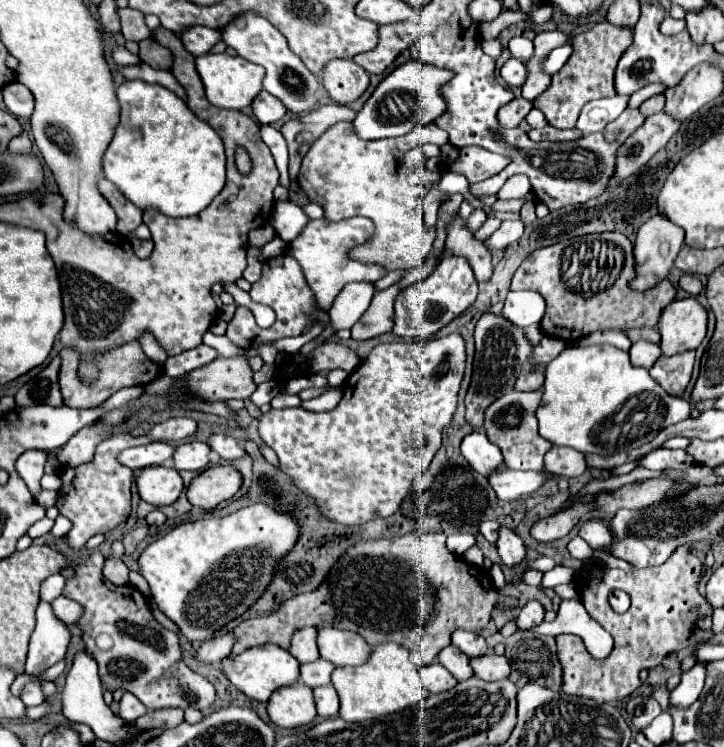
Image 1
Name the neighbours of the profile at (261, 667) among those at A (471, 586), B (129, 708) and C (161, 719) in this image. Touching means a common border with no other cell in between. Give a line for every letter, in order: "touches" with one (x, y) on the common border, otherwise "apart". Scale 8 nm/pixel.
A: touches (260, 645)
B: apart
C: apart

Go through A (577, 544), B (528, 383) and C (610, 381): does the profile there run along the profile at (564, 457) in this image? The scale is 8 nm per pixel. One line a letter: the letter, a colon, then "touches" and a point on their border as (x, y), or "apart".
A: apart
B: apart
C: touches (569, 446)

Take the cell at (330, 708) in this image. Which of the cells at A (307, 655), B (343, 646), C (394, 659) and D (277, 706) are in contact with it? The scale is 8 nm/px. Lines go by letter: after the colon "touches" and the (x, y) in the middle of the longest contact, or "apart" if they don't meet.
A: apart
B: apart
C: touches (338, 698)
D: touches (314, 702)

